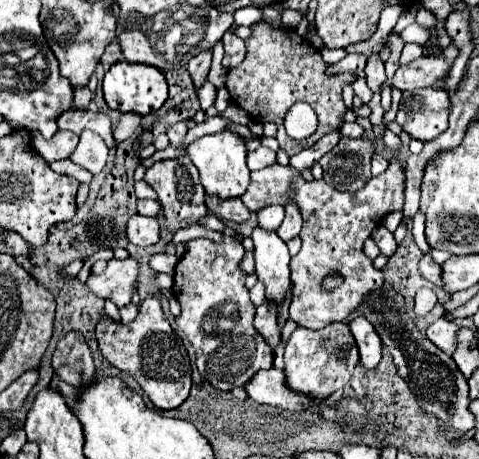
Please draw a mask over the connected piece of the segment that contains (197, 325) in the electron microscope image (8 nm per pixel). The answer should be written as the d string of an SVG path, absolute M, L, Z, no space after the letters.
M231 236L221 242L197 238L187 242L187 252L175 268L173 292L181 304L177 324L195 348L201 378L221 392L245 386L259 370L273 366L273 350L253 328L255 306L249 300L245 274L239 268L241 258L243 246Z

